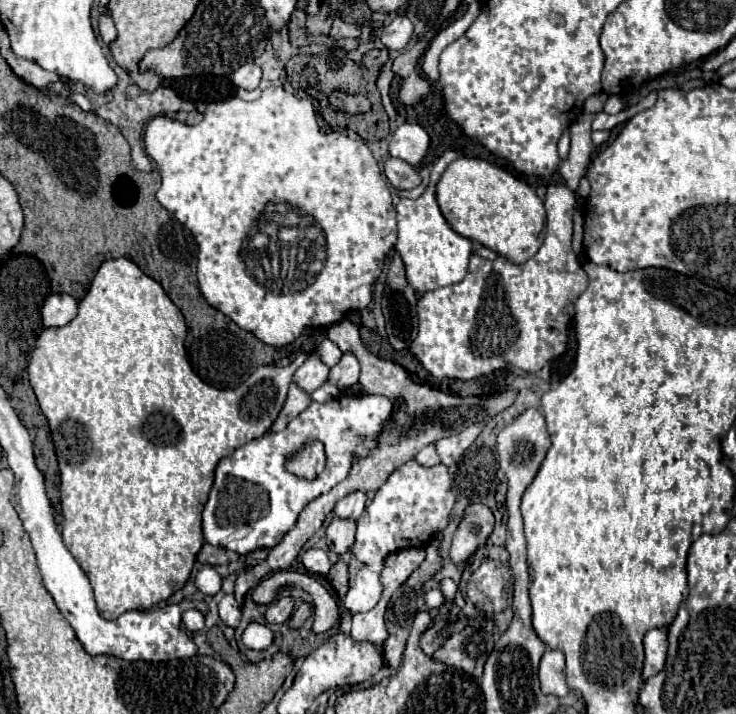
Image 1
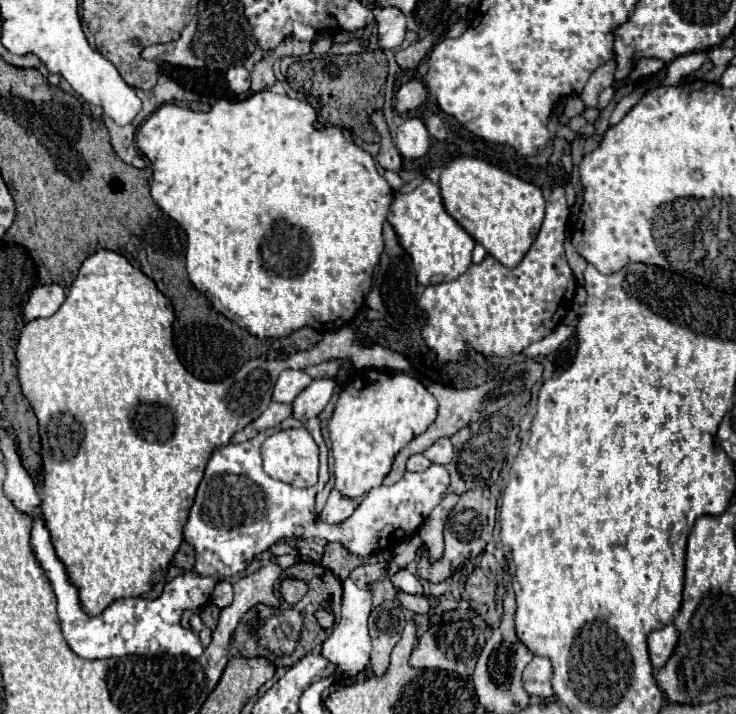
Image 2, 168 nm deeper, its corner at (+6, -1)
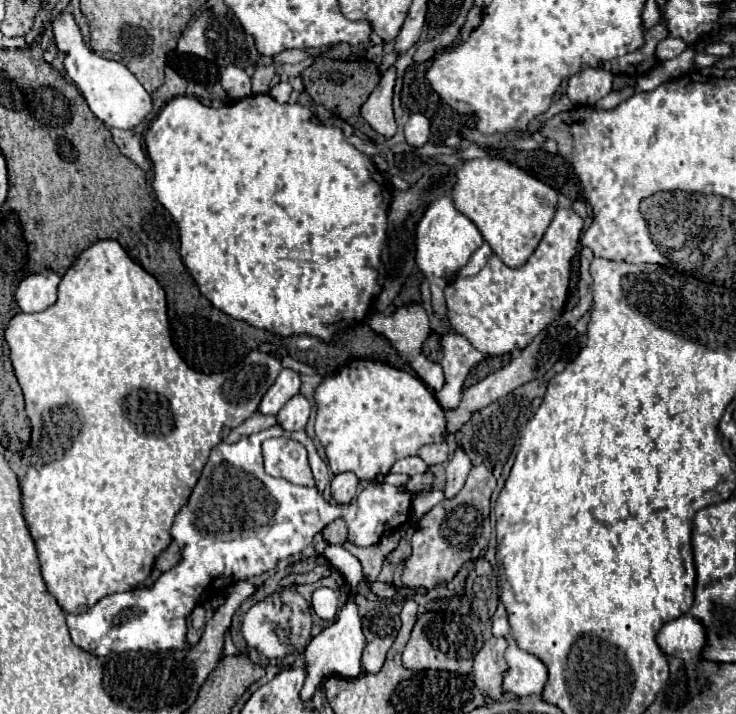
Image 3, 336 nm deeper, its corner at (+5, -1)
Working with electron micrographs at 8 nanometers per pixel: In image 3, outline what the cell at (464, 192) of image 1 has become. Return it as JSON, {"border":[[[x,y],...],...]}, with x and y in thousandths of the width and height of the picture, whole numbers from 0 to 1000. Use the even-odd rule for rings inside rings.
{"border":[[[647,221],[628,230],[620,238],[614,280],[620,294],[647,314],[668,353],[693,375],[704,375],[720,361],[755,294],[755,266],[679,221]]]}

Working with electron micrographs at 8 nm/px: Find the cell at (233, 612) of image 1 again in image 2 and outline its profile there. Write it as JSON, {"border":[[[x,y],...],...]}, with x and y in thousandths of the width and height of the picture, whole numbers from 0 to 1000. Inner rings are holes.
{"border":[[[308,812],[298,815],[298,818],[292,821],[292,826],[289,826],[287,840],[289,840],[298,852],[311,849],[311,846],[314,846],[314,840],[317,840],[317,821],[314,821],[314,815],[308,815]]]}

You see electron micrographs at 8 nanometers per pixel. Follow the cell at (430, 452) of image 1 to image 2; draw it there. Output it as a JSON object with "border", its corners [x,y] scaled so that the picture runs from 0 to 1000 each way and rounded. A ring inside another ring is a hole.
{"border":[[[561,636],[556,644],[553,644],[553,658],[556,661],[575,661],[586,653],[586,647],[575,639],[575,636]]]}

